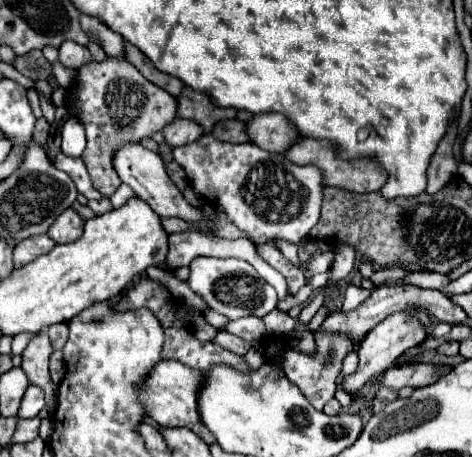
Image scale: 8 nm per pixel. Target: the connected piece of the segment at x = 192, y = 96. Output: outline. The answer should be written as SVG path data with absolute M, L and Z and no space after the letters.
M185 86L185 92L181 92L177 102L179 102L179 118L199 122L207 134L213 130L213 126L217 122L231 120L237 116L237 110L221 108L221 106L213 104L213 100L209 100L209 96L201 94L201 92L193 92L193 88L189 88L189 86Z

